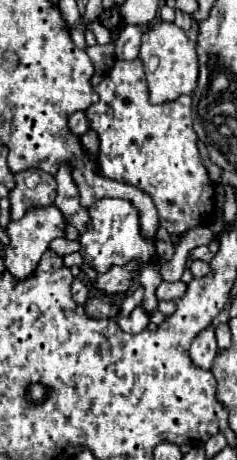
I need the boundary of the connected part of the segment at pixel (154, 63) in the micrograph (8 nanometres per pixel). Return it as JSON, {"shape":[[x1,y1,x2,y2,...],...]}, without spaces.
{"shape":[[161,20,149,26,139,50,139,58,143,60,143,66,145,66,145,76,147,76,153,104,163,104,163,102,179,98,181,94,193,92,193,88,197,86,197,76,199,76,195,48,197,48,195,40,191,40,175,22]]}

